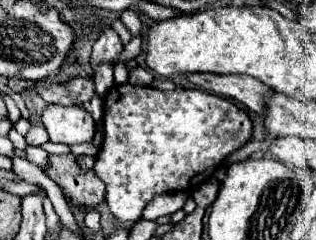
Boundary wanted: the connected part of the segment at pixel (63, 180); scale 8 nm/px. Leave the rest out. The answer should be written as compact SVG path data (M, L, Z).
M69 153L69 155L49 155L49 171L47 175L59 183L59 187L63 189L65 197L71 201L71 203L77 203L77 205L89 205L89 207L95 207L99 205L103 199L105 199L105 187L103 183L99 183L99 177L93 173L93 171L81 171L77 165L75 165L75 157Z

